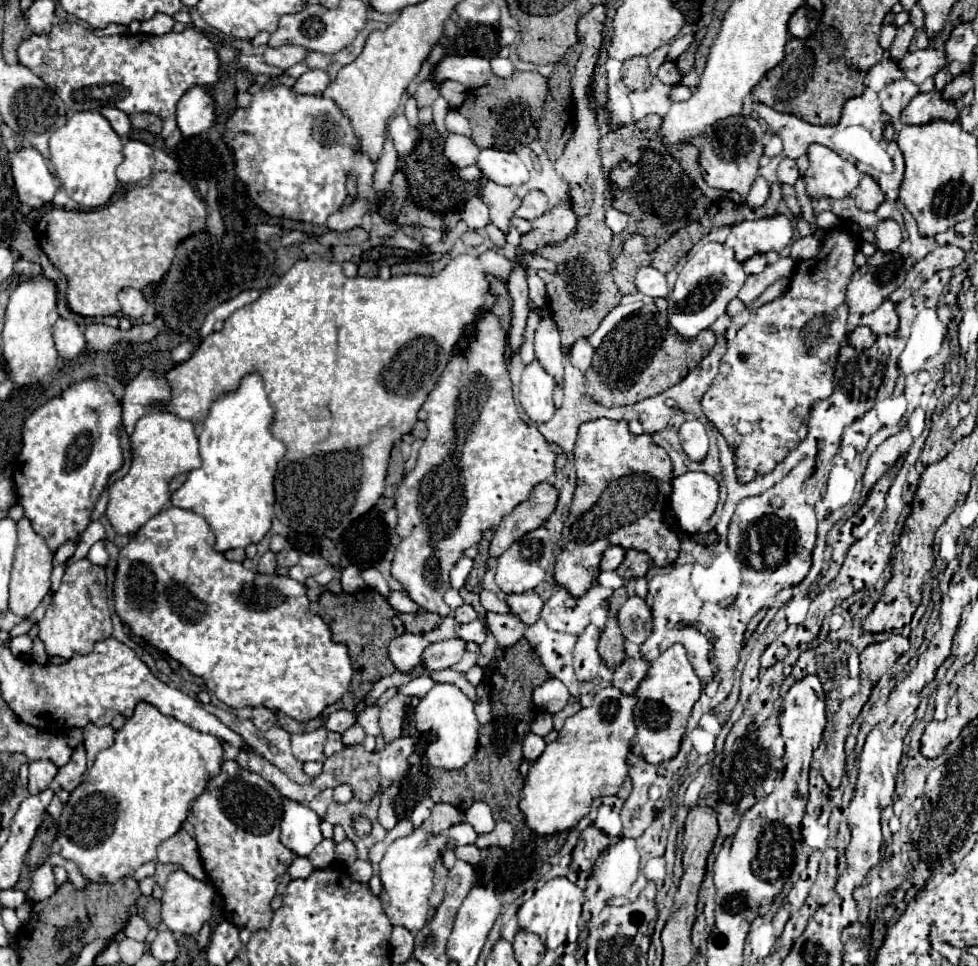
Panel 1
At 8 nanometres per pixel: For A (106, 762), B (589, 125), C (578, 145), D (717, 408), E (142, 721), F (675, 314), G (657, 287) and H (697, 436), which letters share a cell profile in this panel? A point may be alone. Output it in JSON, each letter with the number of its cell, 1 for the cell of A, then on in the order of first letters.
{"A":1,"B":2,"C":2,"D":3,"E":1,"F":4,"G":5,"H":6}

